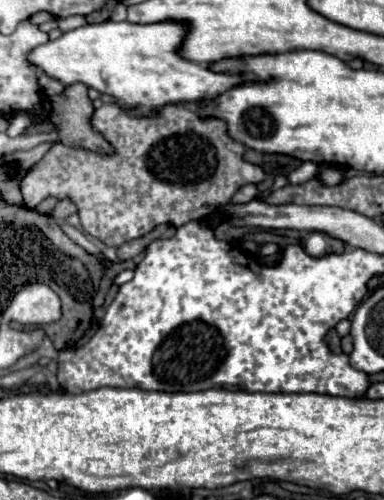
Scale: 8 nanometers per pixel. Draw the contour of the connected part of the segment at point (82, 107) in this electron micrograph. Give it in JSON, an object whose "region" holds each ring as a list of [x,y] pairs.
{"region":[[[83,83],[69,85],[63,95],[51,97],[51,119],[57,123],[61,143],[99,155],[113,155],[111,143],[91,125],[93,113],[95,107],[87,97],[87,87]]]}

